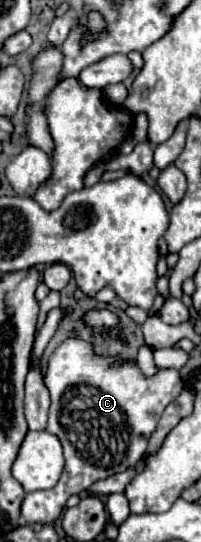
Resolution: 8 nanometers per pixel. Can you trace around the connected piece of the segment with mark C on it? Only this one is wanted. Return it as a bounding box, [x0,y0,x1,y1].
[22,338,184,524]

